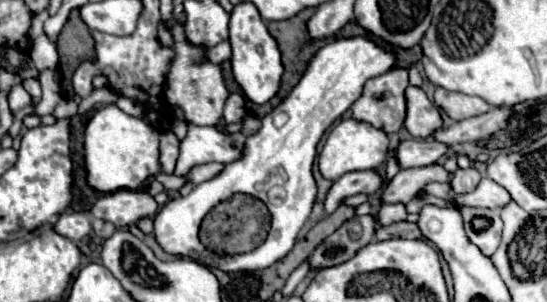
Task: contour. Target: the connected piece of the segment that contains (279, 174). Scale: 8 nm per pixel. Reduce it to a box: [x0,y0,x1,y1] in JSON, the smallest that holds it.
[154,36,396,272]

